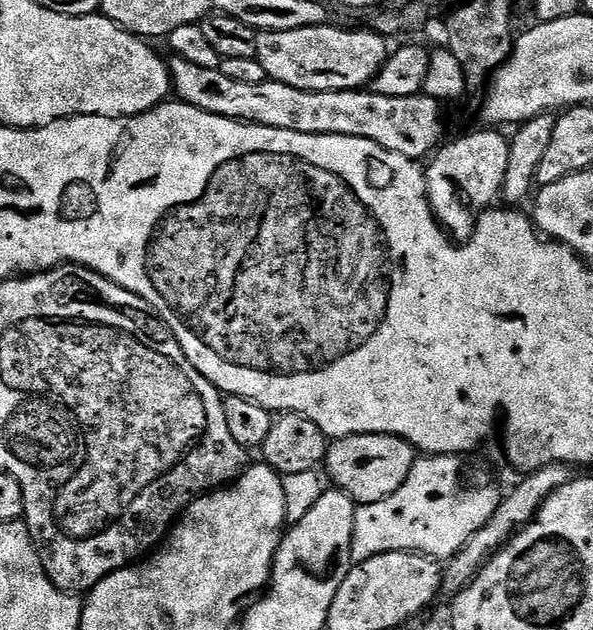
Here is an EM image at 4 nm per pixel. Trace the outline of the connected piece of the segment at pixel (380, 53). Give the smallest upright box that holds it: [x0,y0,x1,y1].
[258,23,389,92]

